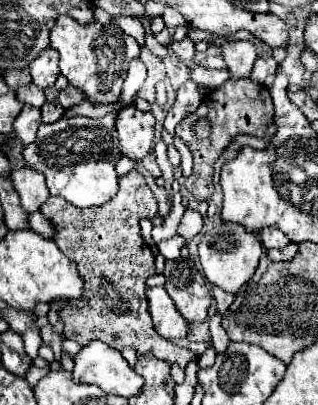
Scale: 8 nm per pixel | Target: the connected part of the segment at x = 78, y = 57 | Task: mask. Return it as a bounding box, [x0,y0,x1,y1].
[51,16,139,104]

